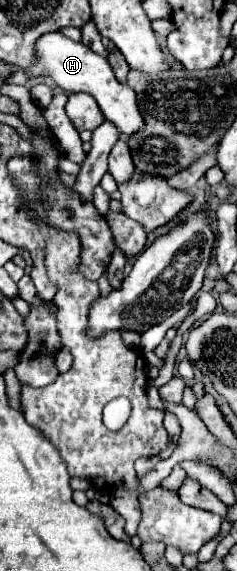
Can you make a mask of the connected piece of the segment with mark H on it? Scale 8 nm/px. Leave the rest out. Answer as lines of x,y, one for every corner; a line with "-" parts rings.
47,32
47,34
37,38
35,60
29,68
25,68
25,72
31,80
49,78
65,92
71,92
71,94
73,92
87,92
87,94
91,94
97,100
105,118
111,120
127,136
143,128
143,118
141,118
141,112
137,108
137,98
135,98
133,88
117,82
117,78
113,76
113,70
111,70
111,66
105,58
101,58
93,50
85,48
85,44
67,38
61,32

